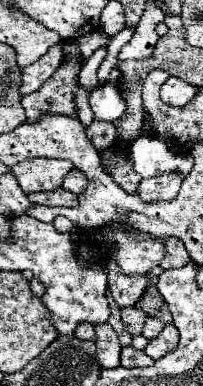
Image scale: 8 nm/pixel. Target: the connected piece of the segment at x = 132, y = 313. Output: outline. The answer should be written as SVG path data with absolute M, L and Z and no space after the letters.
M124 308L122 310L122 322L130 334L142 334L144 320L148 316L140 308Z

